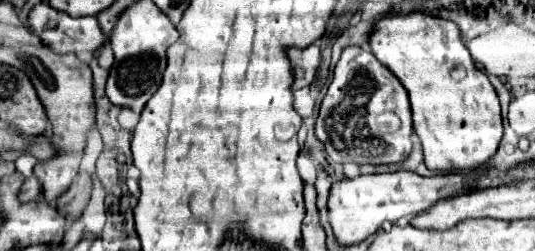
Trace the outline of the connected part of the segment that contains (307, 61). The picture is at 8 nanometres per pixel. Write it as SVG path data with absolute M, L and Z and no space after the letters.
M311 45L307 49L289 49L287 51L291 65L293 65L293 89L301 89L311 85L313 77L315 77L315 69L319 65L319 47Z

